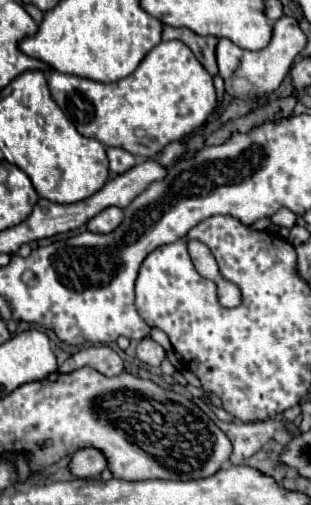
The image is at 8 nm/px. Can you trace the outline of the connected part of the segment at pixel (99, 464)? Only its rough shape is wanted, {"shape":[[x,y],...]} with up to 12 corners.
{"shape":[[95,447],[73,455],[77,477],[99,477],[107,459]]}

